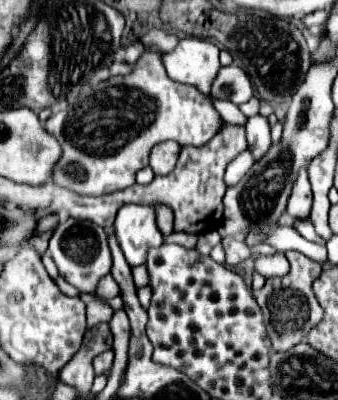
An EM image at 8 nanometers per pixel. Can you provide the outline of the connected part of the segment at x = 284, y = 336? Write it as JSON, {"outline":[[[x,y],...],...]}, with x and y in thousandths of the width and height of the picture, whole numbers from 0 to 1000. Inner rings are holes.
{"outline":[[[864,625],[864,630],[846,630],[846,640],[864,665],[858,685],[846,685],[834,695],[793,695],[781,720],[746,725],[746,740],[775,775],[781,810],[787,810],[793,840],[805,850],[805,875],[822,875],[822,880],[846,880],[864,865],[876,865],[882,855],[893,855],[893,840],[905,845],[905,835],[953,800],[953,770],[923,725],[923,705],[947,690],[953,665],[935,660],[929,650],[905,645],[893,630]]]}

